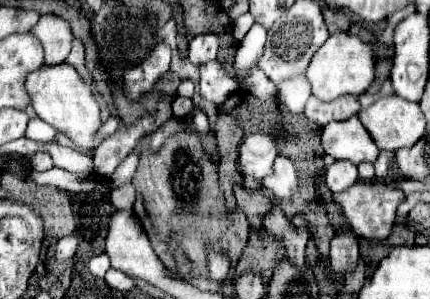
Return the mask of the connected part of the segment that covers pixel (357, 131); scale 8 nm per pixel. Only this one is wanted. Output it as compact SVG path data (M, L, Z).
M357 116L323 126L321 144L325 154L333 156L335 160L349 160L353 164L375 162L379 154L379 148Z

